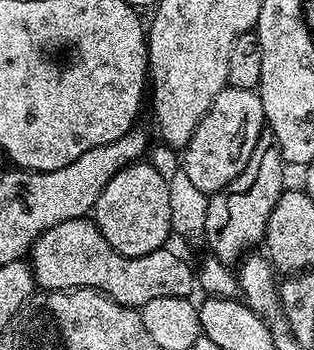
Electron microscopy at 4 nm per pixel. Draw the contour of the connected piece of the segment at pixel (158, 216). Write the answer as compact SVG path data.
M140 159L133 165L127 165L99 193L93 206L93 220L103 236L103 243L112 253L120 257L140 257L149 255L153 251L164 248L168 244L167 236L172 236L169 209L169 191L167 190L168 178L158 173L151 165L146 165L146 160Z

